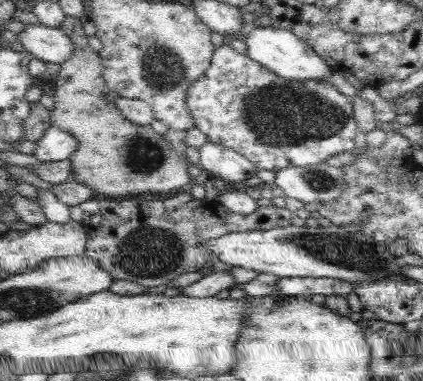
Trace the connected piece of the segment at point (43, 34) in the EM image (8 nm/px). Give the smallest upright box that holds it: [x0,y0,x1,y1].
[18,24,74,65]

